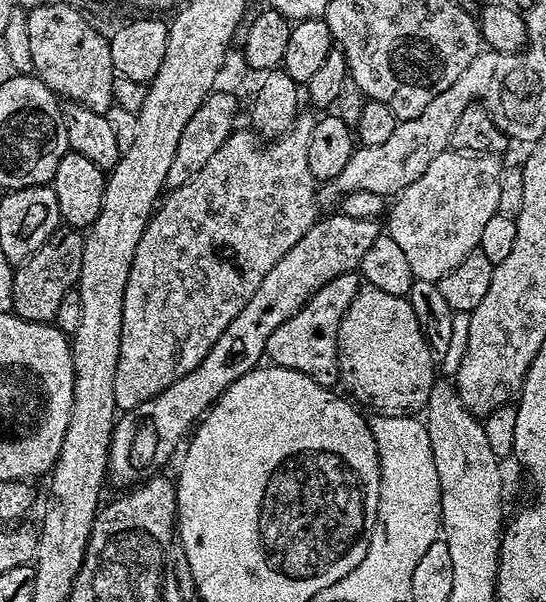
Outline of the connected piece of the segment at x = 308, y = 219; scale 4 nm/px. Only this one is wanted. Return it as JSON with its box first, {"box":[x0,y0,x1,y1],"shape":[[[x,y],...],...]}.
{"box":[114,111,318,410],"shape":[[[301,111],[292,128],[269,139],[265,148],[260,148],[262,140],[255,132],[233,131],[190,182],[171,189],[159,201],[138,242],[130,278],[126,278],[122,342],[118,370],[114,374],[117,409],[127,410],[146,402],[146,398],[154,398],[166,386],[197,368],[210,346],[218,342],[222,330],[234,322],[238,310],[262,286],[262,278],[270,274],[278,258],[316,224],[318,182],[310,170],[310,134],[317,117],[308,112]]]}

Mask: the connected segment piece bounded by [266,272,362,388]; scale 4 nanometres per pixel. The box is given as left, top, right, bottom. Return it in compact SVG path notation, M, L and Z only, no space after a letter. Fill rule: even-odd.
M347 272L322 286L294 314L294 318L286 318L274 334L266 342L266 356L277 368L289 368L301 372L318 382L323 388L332 388L340 384L340 367L338 366L338 326L342 326L342 318L346 310L350 310L350 302L362 291L362 280L356 272Z

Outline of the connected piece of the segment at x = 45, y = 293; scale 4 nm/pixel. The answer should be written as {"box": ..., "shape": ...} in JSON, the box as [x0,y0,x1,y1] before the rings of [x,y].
{"box":[11,226,85,324],"shape":[[[61,226],[30,254],[12,273],[11,311],[23,320],[33,320],[39,324],[55,321],[58,306],[66,294],[79,285],[82,270],[82,246],[85,233],[71,226]]]}

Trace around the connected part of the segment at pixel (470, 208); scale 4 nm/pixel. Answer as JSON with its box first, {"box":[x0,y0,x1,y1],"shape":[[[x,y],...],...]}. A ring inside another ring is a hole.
{"box":[386,152,502,282],"shape":[[[443,152],[426,166],[418,182],[410,182],[410,186],[391,201],[386,234],[405,252],[415,279],[438,282],[450,274],[466,254],[479,249],[482,229],[498,214],[502,164],[496,160],[499,159],[492,154]]]}

